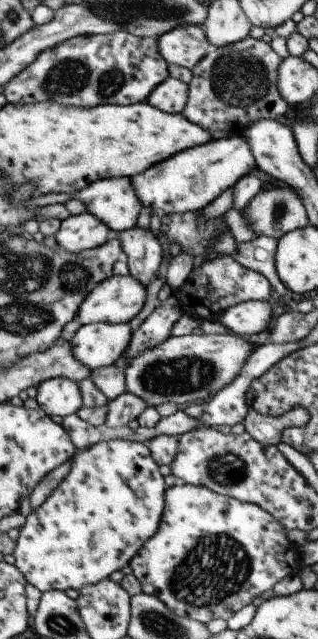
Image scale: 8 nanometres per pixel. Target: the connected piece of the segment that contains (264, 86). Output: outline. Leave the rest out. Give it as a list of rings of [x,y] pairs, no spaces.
[[[247,36],[224,47],[209,47],[207,54],[192,67],[192,77],[187,83],[188,101],[181,114],[190,123],[202,127],[216,139],[220,131],[227,136],[239,135],[250,123],[256,123],[256,119],[287,118],[288,103],[276,87],[276,70],[281,60],[269,43]]]

